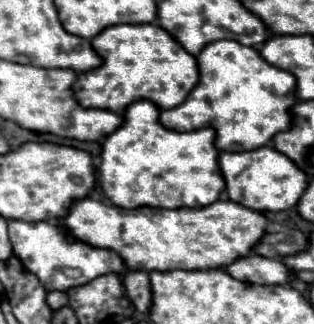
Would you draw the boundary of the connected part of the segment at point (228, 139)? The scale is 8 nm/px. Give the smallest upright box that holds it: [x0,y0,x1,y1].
[160,39,296,151]

